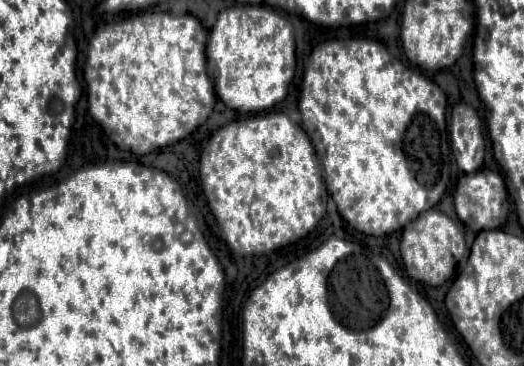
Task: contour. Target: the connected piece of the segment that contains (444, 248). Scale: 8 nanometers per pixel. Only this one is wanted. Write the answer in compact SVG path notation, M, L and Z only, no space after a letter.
M431 209L429 213L421 213L415 221L405 225L401 237L401 257L405 263L405 271L411 279L429 283L433 287L443 285L456 276L458 263L456 259L467 252L466 241L460 225L441 211Z

